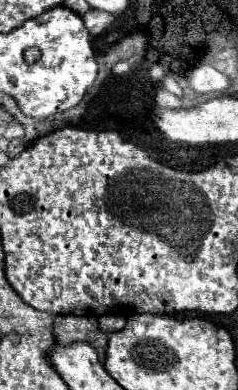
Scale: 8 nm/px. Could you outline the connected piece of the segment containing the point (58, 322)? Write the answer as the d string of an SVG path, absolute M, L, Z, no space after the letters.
M58 315L54 319L54 337L60 345L68 345L72 341L88 341L98 351L100 361L106 357L108 347L108 335L100 331L98 317L76 317L76 315Z

